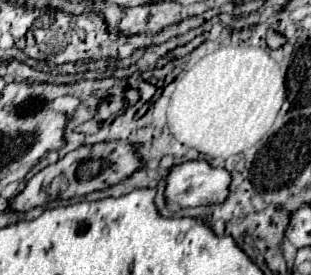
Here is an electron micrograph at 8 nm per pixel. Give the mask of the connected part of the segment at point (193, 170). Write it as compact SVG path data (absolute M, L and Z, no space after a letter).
M190 160L174 166L166 182L168 204L188 208L222 204L230 194L232 176L226 168L214 168L206 160Z

